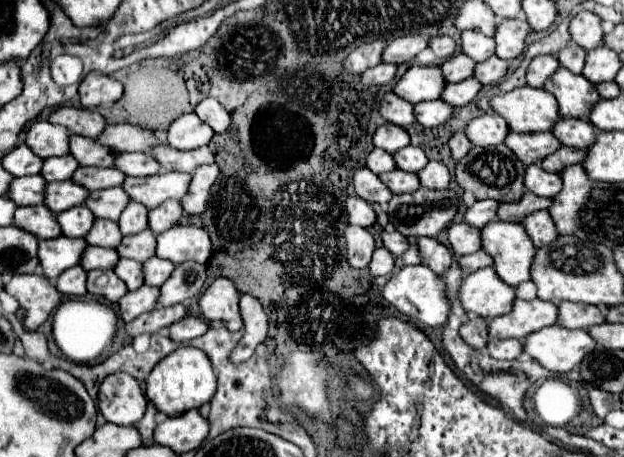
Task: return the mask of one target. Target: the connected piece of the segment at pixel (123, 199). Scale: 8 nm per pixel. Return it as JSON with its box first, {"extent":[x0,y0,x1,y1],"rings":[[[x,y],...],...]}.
{"extent":[85,187,129,221],"rings":[[[111,187],[111,189],[101,189],[93,191],[85,205],[95,213],[95,217],[101,219],[111,219],[117,221],[123,213],[123,209],[129,205],[129,197],[123,187]]]}

